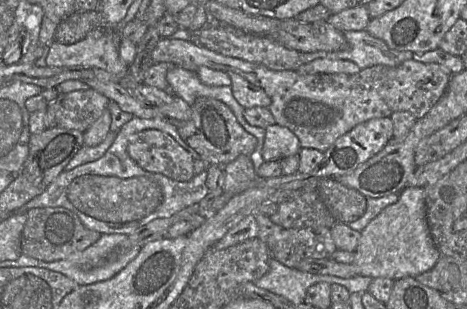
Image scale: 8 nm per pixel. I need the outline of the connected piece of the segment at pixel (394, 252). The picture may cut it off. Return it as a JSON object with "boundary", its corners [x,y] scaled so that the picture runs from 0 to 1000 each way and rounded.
{"boundary":[[[869,602],[846,660],[822,673],[771,751],[754,851],[762,893],[833,900],[844,909],[923,874],[944,832],[921,757],[912,712],[908,608]]]}

